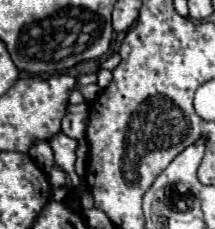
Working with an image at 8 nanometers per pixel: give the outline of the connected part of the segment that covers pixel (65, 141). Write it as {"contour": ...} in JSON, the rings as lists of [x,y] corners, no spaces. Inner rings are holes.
{"contour":[[[60,132],[60,134],[56,134],[56,136],[50,140],[50,146],[52,146],[52,150],[54,150],[54,156],[58,158],[58,166],[62,166],[62,170],[64,170],[66,174],[70,174],[72,186],[78,186],[78,184],[80,184],[80,178],[78,178],[78,174],[74,172],[74,158],[76,158],[78,142],[76,142],[74,138],[68,138],[66,134]],[[66,160],[72,160],[72,164],[66,162]]]}

